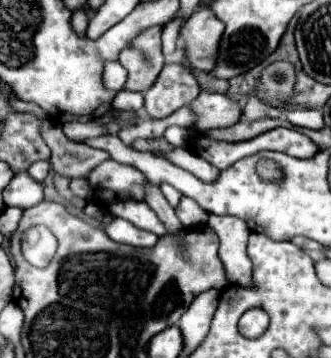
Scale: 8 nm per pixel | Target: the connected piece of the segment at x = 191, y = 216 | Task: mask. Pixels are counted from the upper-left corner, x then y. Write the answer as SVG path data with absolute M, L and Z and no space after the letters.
M181 199L175 212L185 228L203 226L203 224L207 222L207 218L209 218L209 214L207 214L205 210L201 210L201 208L190 199Z

